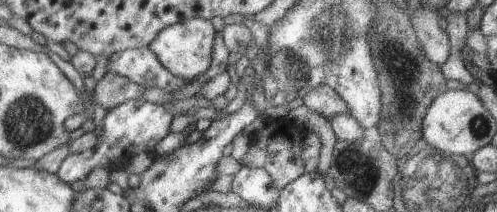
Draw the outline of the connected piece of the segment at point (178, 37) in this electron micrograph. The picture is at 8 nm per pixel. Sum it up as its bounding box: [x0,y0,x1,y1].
[149,18,216,82]

